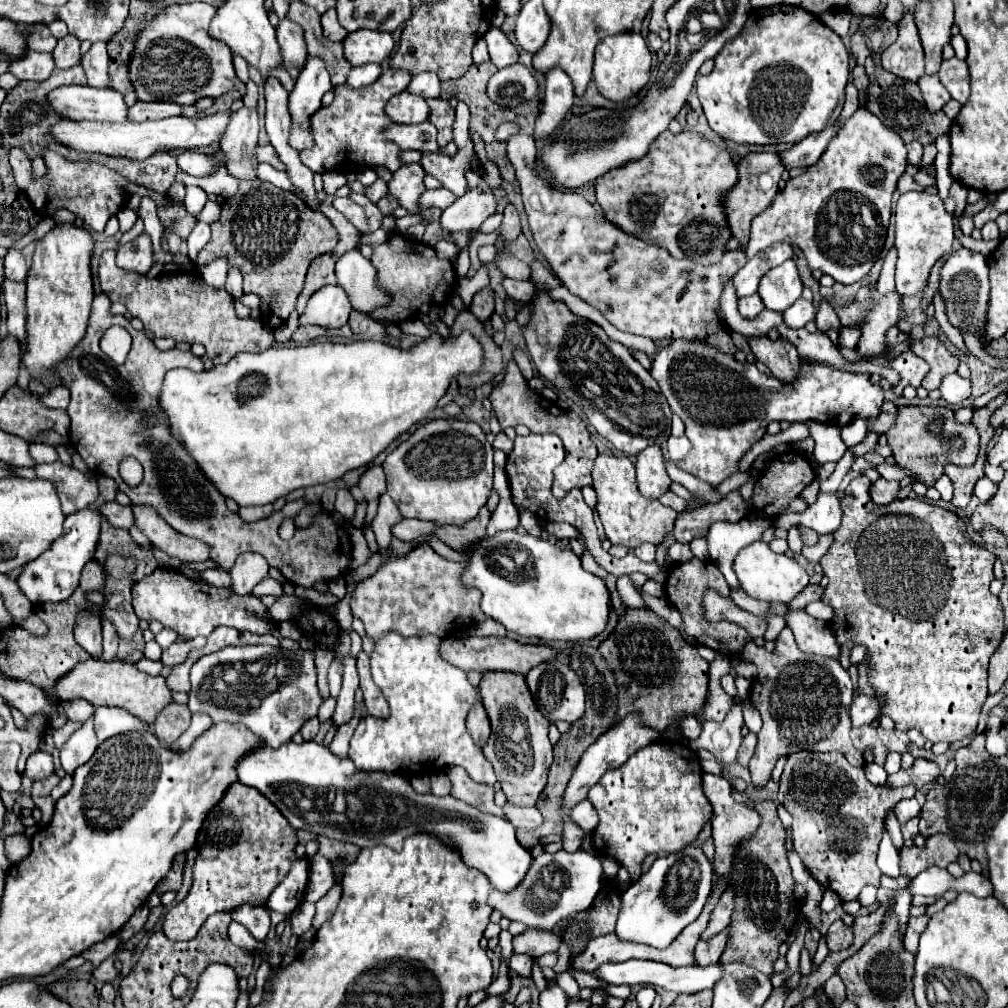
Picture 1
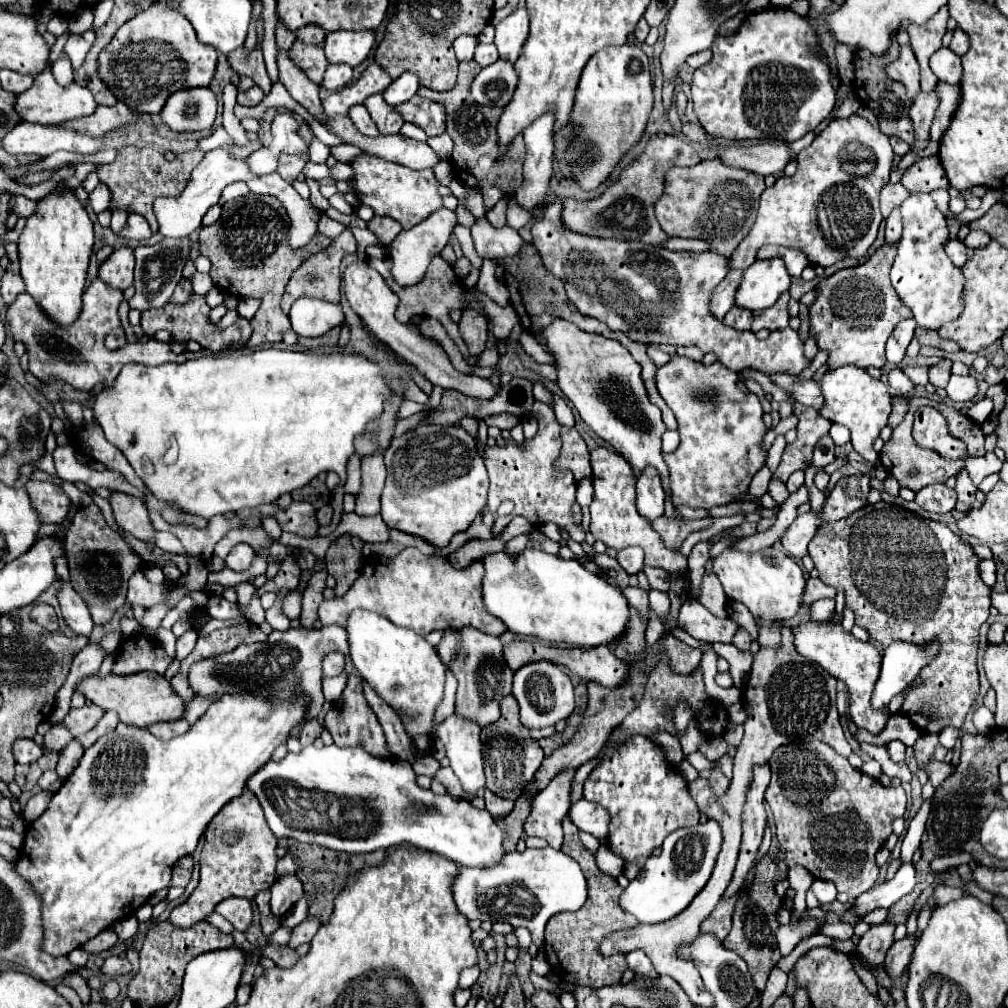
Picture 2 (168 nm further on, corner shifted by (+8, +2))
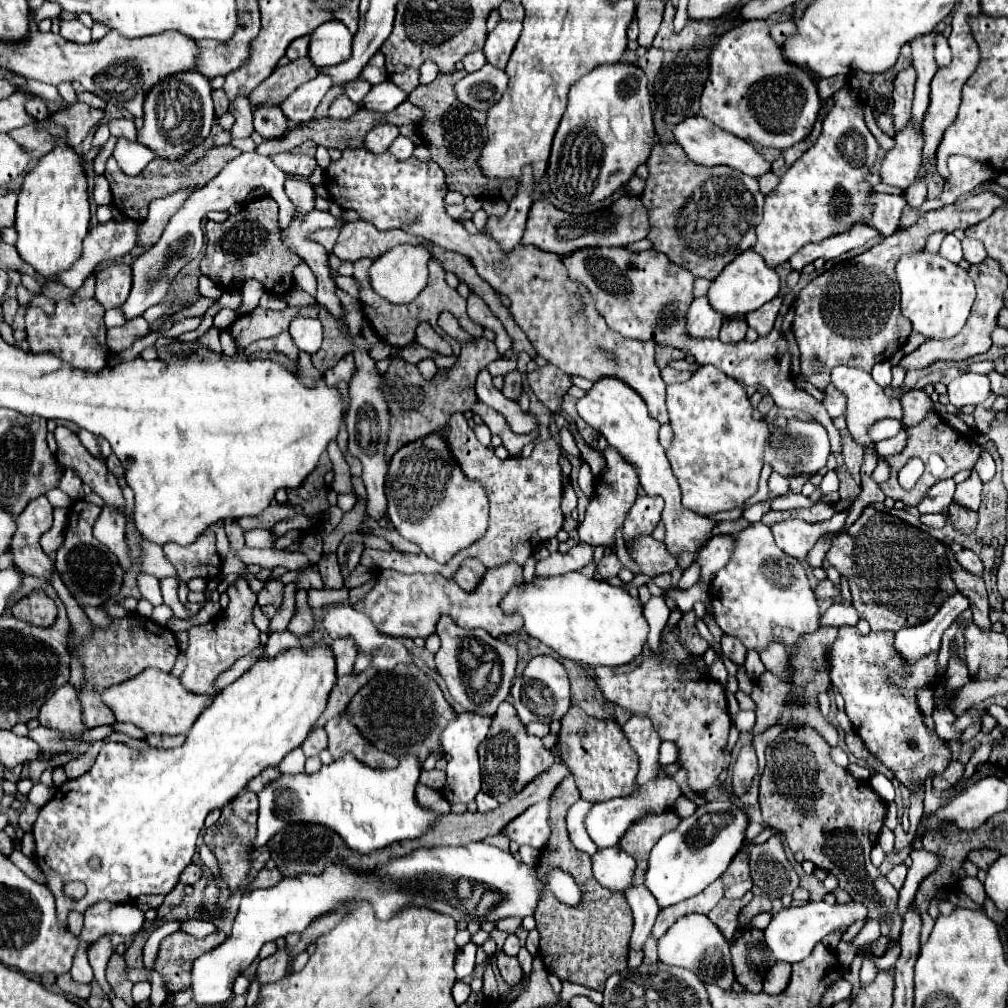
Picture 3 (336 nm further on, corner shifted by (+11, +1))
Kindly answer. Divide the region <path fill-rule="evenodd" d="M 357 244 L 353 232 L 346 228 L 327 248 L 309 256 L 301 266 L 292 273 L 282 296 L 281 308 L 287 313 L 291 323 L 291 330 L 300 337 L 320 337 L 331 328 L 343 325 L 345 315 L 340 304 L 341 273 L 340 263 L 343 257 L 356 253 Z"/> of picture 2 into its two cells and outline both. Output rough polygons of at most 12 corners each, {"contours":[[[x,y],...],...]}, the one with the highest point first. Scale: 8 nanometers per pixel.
{"contours":[[[346,228],[292,273],[281,308],[301,296],[340,303],[343,257],[356,253]],[[307,295],[287,315],[299,337],[320,337],[345,322],[340,303]]]}

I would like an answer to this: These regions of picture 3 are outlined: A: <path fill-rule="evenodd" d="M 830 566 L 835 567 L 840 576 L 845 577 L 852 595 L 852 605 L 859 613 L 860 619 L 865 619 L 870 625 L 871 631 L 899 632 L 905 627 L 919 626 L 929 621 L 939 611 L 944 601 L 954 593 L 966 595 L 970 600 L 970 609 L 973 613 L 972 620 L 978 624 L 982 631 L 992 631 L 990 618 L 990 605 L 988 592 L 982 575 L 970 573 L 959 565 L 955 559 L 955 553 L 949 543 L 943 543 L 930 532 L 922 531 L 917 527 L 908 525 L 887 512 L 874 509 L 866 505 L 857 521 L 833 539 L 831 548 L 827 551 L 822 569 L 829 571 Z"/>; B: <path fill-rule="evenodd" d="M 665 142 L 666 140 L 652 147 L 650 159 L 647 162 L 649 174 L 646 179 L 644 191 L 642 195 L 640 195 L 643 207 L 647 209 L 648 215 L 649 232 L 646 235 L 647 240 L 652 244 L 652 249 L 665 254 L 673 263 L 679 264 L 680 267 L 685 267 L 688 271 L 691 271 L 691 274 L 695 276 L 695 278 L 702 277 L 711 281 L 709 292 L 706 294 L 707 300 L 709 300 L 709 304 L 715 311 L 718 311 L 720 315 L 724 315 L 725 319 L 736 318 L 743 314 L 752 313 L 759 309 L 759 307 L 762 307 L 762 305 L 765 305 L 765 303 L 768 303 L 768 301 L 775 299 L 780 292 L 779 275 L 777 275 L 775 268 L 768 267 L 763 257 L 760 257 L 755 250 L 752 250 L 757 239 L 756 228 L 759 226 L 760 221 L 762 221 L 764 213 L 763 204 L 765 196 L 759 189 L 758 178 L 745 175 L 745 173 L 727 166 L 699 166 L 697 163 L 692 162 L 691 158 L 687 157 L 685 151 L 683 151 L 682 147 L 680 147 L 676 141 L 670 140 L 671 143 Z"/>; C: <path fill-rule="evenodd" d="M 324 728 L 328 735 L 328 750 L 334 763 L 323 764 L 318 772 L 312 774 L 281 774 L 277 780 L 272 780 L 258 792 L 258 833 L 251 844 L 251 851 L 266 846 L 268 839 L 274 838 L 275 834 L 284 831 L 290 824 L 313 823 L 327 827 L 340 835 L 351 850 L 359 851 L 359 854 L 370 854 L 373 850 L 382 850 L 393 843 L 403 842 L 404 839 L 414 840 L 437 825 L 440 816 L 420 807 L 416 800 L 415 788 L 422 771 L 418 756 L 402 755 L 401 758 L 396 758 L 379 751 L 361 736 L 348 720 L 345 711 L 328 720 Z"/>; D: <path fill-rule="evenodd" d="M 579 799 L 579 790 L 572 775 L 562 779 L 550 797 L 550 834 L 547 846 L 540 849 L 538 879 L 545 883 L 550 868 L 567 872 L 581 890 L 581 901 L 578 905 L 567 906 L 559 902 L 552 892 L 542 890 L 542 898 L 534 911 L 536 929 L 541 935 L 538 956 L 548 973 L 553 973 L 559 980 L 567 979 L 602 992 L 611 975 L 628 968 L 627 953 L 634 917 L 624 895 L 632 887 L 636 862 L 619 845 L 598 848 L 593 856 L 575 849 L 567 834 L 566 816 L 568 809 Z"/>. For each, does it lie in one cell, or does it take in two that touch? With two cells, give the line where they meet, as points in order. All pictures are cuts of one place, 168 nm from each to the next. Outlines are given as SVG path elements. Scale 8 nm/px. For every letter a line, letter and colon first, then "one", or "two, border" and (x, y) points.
A: two, border (944, 543), (945, 558), (949, 564), (951, 577), (958, 592)
B: two, border (751, 250), (744, 250), (735, 256), (712, 281)
C: two, border (399, 758), (396, 767), (371, 767), (350, 753), (340, 755), (334, 760)
D: two, border (591, 856), (591, 869), (594, 878), (602, 886), (619, 892), (623, 896)

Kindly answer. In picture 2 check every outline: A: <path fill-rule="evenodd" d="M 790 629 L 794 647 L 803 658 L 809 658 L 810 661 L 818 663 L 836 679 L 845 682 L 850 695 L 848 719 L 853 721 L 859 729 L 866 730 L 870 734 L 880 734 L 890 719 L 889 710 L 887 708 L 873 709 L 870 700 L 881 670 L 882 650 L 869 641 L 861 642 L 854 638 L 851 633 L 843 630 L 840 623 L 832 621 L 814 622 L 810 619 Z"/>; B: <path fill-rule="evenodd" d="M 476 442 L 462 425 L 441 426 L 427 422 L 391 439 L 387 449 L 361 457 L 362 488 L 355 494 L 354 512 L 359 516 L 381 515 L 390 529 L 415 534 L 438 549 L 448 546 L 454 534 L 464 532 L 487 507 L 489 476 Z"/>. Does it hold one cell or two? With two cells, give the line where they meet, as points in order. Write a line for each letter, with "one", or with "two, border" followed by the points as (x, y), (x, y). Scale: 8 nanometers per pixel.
A: one
B: two, border (384, 450), (383, 461), (386, 475), (380, 494), (381, 514)

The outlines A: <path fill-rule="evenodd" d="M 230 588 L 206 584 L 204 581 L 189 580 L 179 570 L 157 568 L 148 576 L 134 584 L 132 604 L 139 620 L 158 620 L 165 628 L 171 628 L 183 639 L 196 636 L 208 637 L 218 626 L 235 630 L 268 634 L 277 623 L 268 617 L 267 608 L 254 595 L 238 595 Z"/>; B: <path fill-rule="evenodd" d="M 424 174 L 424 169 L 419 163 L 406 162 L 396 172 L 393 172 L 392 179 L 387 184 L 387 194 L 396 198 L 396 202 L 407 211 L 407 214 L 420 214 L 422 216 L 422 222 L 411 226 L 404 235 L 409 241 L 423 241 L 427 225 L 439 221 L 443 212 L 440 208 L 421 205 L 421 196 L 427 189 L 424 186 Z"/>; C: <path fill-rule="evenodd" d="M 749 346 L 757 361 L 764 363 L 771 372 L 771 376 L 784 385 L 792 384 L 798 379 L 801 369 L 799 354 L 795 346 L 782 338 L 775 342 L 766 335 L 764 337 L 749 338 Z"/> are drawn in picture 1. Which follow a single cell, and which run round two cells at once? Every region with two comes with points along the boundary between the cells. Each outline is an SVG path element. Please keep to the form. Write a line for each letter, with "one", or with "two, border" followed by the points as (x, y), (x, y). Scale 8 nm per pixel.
A: one
B: one
C: one

